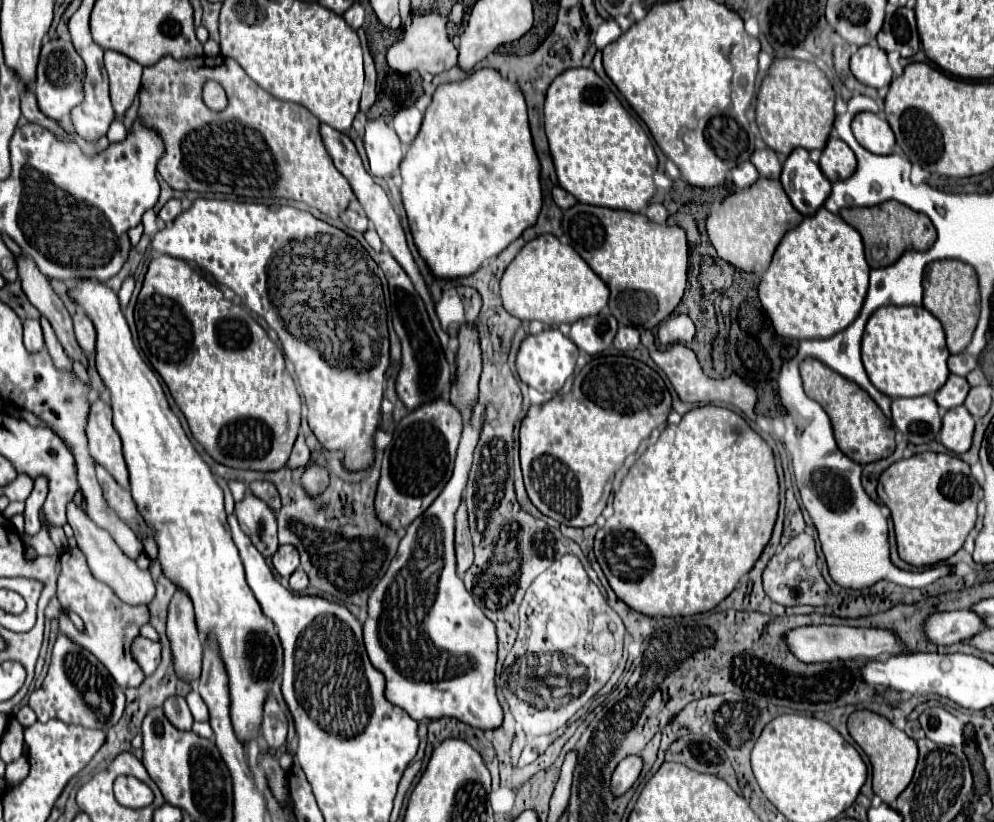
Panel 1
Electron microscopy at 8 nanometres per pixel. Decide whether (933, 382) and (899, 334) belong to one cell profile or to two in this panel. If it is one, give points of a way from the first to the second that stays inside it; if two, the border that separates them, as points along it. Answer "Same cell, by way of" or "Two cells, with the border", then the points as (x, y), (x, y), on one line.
Same cell, by way of (924, 348), (907, 346)

